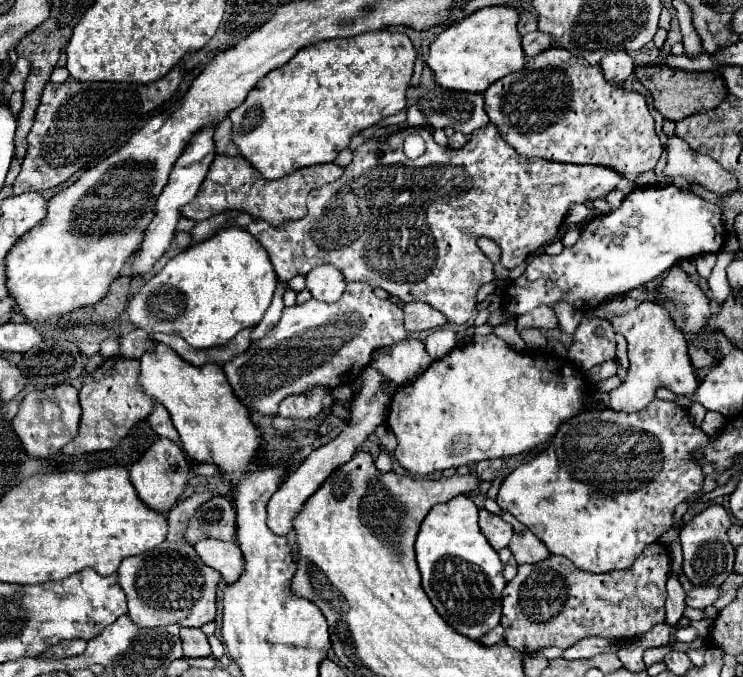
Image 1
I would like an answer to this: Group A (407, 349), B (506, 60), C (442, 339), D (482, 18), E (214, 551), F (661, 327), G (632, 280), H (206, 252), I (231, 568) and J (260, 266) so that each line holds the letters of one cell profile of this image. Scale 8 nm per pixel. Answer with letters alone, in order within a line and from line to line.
A
B D
C
E I
F
G
H J

